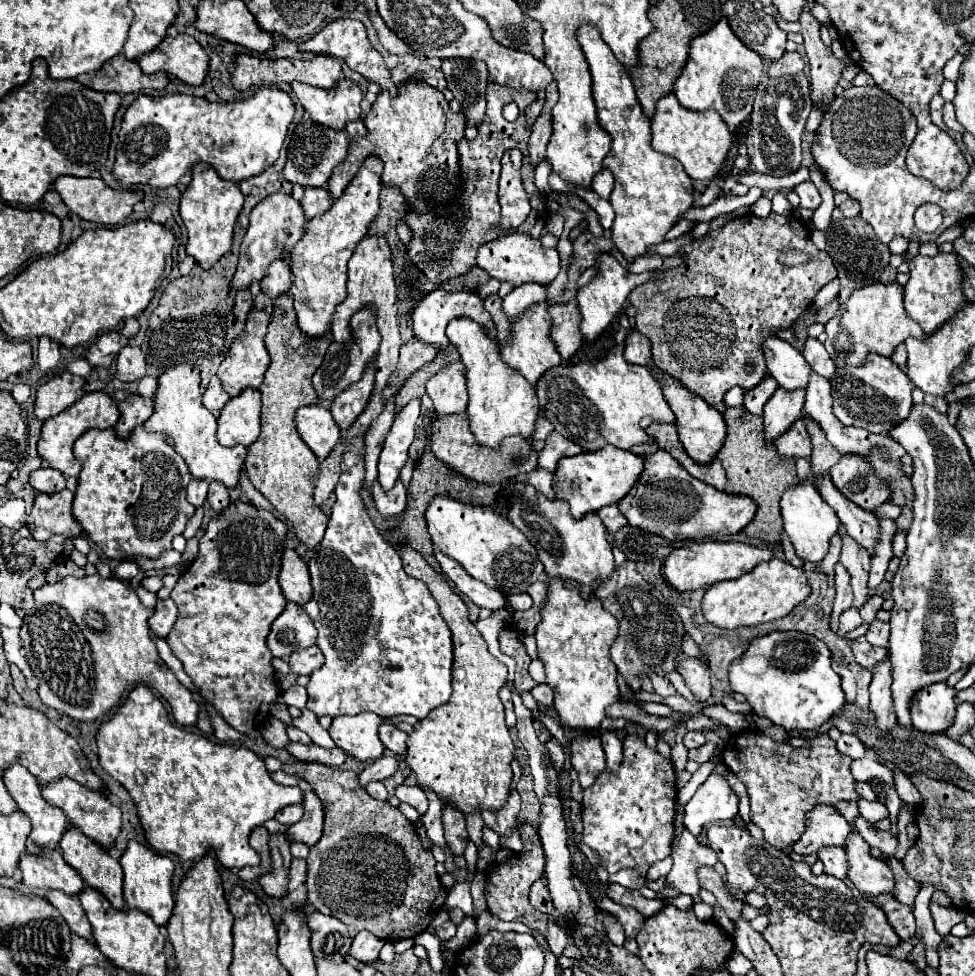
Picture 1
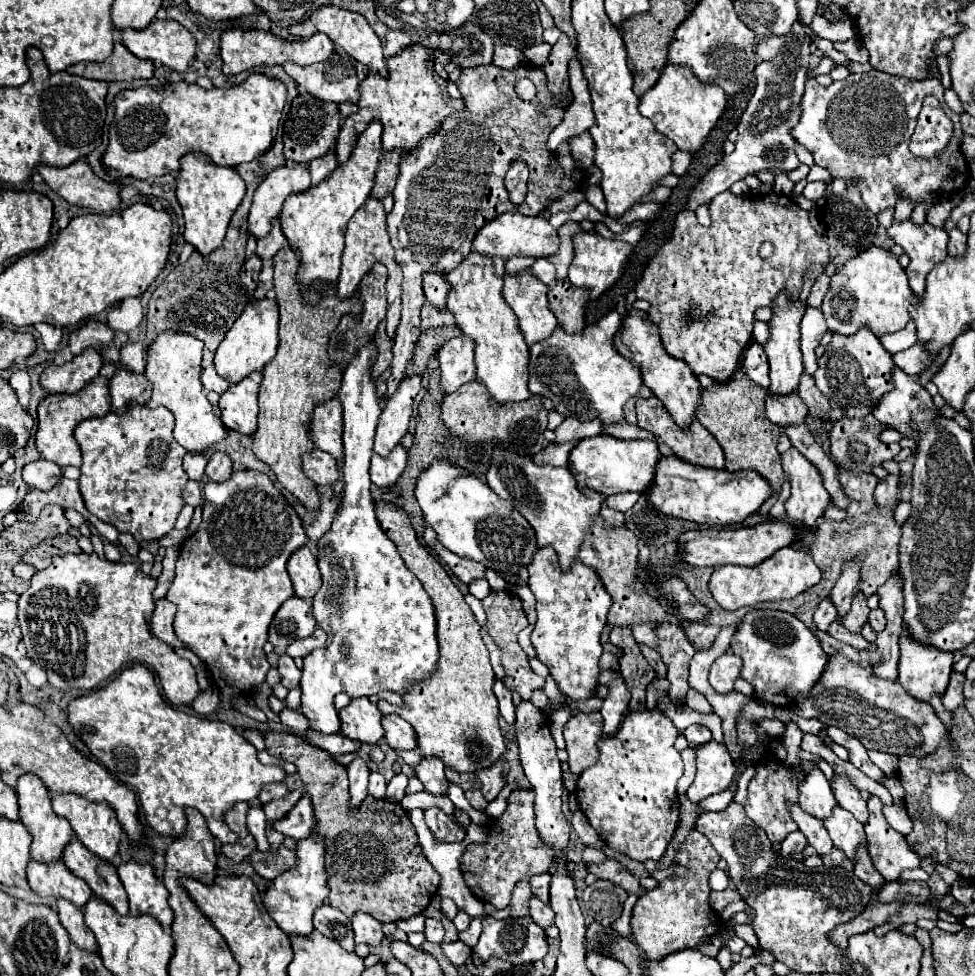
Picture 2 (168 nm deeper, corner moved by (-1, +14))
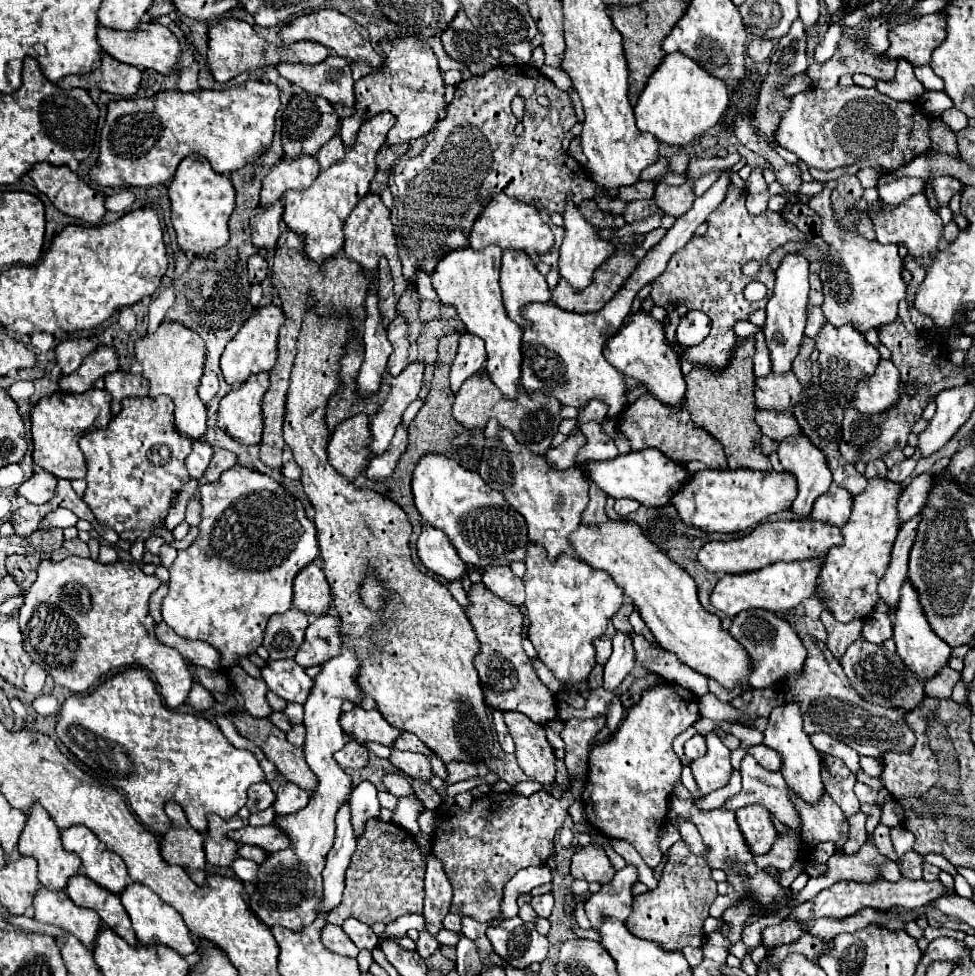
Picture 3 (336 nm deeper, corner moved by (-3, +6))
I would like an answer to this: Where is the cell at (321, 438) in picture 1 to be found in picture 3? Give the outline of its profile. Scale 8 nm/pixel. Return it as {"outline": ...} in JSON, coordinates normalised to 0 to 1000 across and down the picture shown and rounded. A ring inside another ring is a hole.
{"outline":[[[373,423],[357,427],[347,433],[336,450],[336,472],[353,489],[363,491],[373,478],[377,468],[379,440]]]}

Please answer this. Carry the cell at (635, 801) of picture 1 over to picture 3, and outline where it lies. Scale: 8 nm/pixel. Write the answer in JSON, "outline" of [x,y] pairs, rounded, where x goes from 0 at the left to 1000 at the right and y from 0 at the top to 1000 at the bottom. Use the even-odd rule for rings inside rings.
{"outline":[[[679,702],[665,706],[658,710],[656,720],[644,726],[642,737],[636,741],[634,749],[628,753],[624,761],[613,761],[605,769],[605,790],[601,798],[601,806],[597,810],[597,825],[601,839],[607,849],[613,853],[622,856],[624,860],[640,860],[644,862],[663,882],[665,888],[673,888],[679,882],[679,872],[677,872],[677,853],[679,847],[683,845],[685,837],[685,819],[691,810],[691,806],[697,802],[697,790],[699,790],[699,780],[689,767],[689,759],[706,747],[714,737],[718,735],[716,731],[716,714],[697,704],[697,702]]]}

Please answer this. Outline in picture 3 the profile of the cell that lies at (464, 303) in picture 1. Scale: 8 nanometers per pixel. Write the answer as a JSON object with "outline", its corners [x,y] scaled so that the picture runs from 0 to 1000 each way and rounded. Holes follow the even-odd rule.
{"outline":[[[429,280],[429,284],[427,284],[427,296],[429,296],[429,302],[433,304],[433,306],[439,306],[439,308],[443,308],[443,310],[451,310],[449,308],[449,302],[447,302],[447,298],[445,298],[445,294],[443,294],[443,288],[441,288],[441,282],[437,282],[437,280]]]}

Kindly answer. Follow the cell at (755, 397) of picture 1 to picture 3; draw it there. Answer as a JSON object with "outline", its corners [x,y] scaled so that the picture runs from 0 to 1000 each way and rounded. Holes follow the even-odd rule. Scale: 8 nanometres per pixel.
{"outline":[[[782,339],[773,345],[775,347],[775,364],[773,364],[773,384],[775,386],[786,386],[790,382],[790,362],[784,351]]]}

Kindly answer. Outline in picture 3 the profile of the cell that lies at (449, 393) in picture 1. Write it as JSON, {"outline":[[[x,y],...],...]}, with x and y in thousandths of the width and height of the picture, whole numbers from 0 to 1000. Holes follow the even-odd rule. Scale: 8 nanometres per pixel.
{"outline":[[[482,341],[474,343],[468,368],[466,368],[464,378],[462,378],[462,397],[464,397],[464,401],[470,403],[472,394],[496,376],[496,370],[498,370],[496,349],[488,343],[482,343]]]}

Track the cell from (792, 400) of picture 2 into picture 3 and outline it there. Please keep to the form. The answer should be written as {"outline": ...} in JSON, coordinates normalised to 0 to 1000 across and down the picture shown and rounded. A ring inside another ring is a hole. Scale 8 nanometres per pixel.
{"outline":[[[790,382],[784,388],[775,388],[775,415],[786,421],[814,421],[814,415],[823,411],[825,401],[814,382],[794,384]]]}

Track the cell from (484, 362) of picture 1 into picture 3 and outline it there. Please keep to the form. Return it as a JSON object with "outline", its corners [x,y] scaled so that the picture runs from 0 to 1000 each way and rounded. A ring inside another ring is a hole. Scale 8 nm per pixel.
{"outline":[[[501,253],[494,257],[486,255],[470,255],[459,259],[443,280],[443,292],[453,308],[453,313],[462,313],[470,319],[470,325],[476,329],[480,341],[490,343],[498,351],[501,368],[498,382],[505,392],[517,403],[517,407],[527,409],[533,403],[533,386],[535,386],[535,335],[527,331],[517,313],[513,298],[513,267],[515,255]]]}

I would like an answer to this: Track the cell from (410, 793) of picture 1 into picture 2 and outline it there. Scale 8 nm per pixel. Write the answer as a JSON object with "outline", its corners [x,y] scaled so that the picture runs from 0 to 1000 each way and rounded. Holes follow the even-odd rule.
{"outline":[[[439,829],[439,831],[435,831],[435,835],[437,835],[437,845],[441,847],[447,862],[451,862],[451,864],[464,864],[464,862],[472,864],[472,862],[476,862],[478,849],[468,845],[455,831]]]}

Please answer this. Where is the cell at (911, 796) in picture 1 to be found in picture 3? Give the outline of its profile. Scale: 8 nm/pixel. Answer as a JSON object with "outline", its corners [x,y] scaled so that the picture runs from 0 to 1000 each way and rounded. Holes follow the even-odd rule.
{"outline":[[[884,776],[882,782],[884,782],[884,788],[886,788],[888,794],[892,794],[892,796],[903,796],[905,794],[905,780],[901,780],[896,776]]]}

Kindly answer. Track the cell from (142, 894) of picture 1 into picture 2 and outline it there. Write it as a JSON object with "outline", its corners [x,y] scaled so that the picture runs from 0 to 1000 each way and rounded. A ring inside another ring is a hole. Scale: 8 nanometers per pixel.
{"outline":[[[133,880],[123,884],[119,892],[131,915],[133,938],[156,938],[166,950],[174,952],[178,935],[172,927],[172,911],[168,909],[166,901],[158,897],[156,886],[139,884]]]}

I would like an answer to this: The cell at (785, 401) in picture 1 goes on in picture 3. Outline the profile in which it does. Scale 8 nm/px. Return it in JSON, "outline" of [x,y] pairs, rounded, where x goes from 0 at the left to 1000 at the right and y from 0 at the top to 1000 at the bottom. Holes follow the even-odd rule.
{"outline":[[[806,261],[800,274],[796,276],[796,292],[794,302],[788,308],[786,315],[786,333],[784,333],[784,345],[786,353],[790,358],[792,368],[792,382],[810,382],[812,370],[818,364],[823,345],[825,345],[825,333],[827,333],[827,315],[829,315],[829,267],[821,261]]]}

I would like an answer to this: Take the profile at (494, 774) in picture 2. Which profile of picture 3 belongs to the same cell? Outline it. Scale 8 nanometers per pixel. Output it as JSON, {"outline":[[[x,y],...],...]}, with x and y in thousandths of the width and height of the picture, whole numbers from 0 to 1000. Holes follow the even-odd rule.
{"outline":[[[459,782],[459,798],[455,800],[455,806],[449,810],[451,815],[457,813],[457,806],[462,802],[470,802],[470,800],[478,800],[482,796],[492,796],[492,788],[488,784],[480,784],[480,782]]]}

